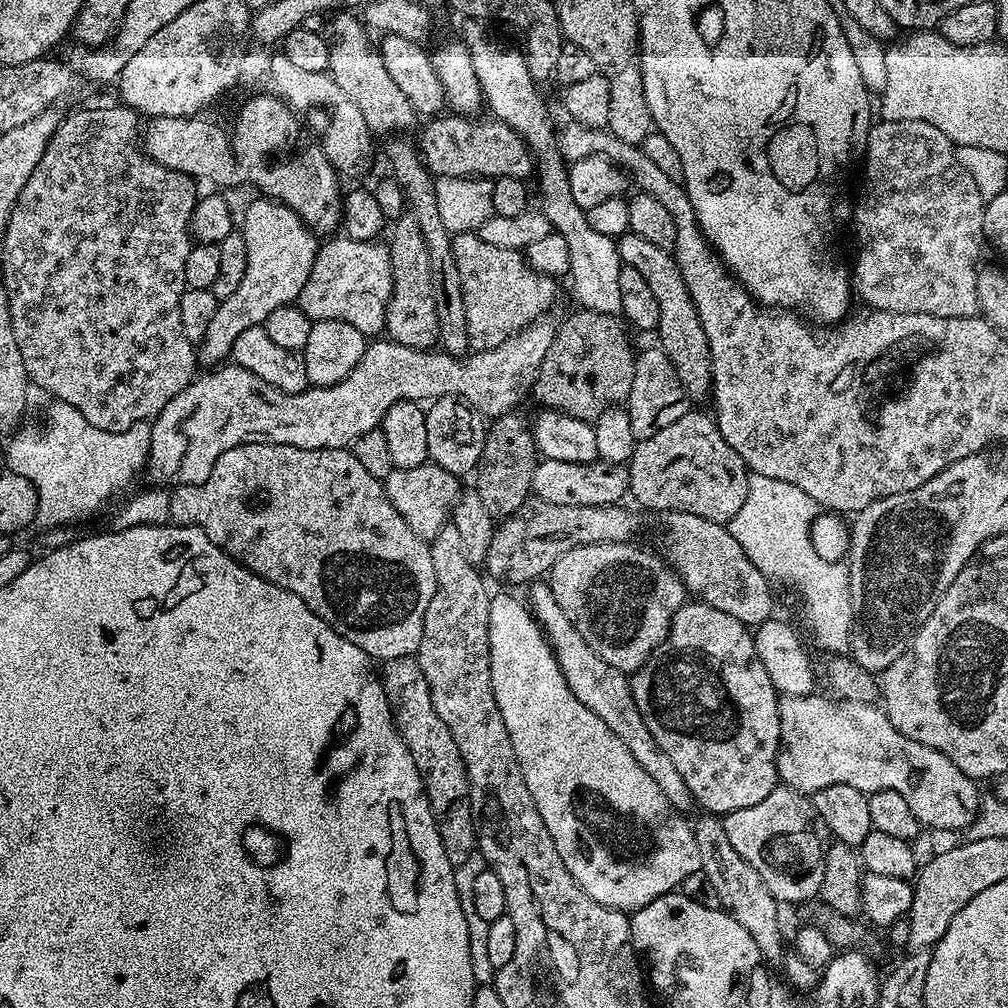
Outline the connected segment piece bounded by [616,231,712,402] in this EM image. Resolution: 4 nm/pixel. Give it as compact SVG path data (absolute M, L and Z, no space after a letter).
M625 232L616 240L618 254L624 266L638 270L642 278L654 290L654 298L658 298L658 310L660 311L659 347L670 358L678 378L682 382L684 392L689 401L708 400L712 390L712 366L708 354L708 339L706 330L702 330L702 322L698 318L698 310L692 301L690 290L682 278L682 270L678 270L676 257L671 251L662 246L654 246L646 242L646 238L638 238L638 234Z

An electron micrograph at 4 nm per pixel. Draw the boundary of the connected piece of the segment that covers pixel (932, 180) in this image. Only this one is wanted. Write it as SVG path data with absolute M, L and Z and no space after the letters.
M885 120L873 123L872 128L868 131L868 146L866 149L866 157L868 161L864 164L864 189L860 192L860 201L856 204L856 268L854 264L854 282L857 291L864 295L868 302L868 308L878 312L891 312L893 314L901 312L902 314L930 314L938 318L958 318L959 316L975 317L980 312L980 303L978 302L978 290L976 289L976 273L980 260L980 243L985 243L986 237L984 234L984 205L986 201L978 194L978 186L974 186L974 178L970 178L970 174L966 174L962 162L958 162L956 157L956 148L952 140L946 138L946 134L942 134L942 130L938 130L938 126L930 126L930 122L918 122L917 120Z

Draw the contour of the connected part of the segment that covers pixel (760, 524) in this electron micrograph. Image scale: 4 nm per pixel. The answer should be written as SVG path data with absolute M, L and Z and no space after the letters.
M752 474L748 478L746 502L742 502L742 510L734 514L726 527L769 582L800 595L804 602L804 620L817 646L825 648L828 654L840 654L849 647L852 635L852 591L847 567L822 558L818 550L814 550L812 523L817 515L814 498L798 490L798 486Z

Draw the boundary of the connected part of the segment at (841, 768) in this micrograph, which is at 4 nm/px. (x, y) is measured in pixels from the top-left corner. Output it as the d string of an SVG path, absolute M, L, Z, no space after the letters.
M785 696L780 706L780 755L776 757L776 771L785 785L805 794L821 792L828 786L854 786L866 793L894 790L910 802L914 818L928 830L936 828L967 829L975 820L982 803L977 781L962 774L950 758L925 744L906 738L890 722L883 707L864 704L863 699L848 701L841 698L827 700L824 696Z

